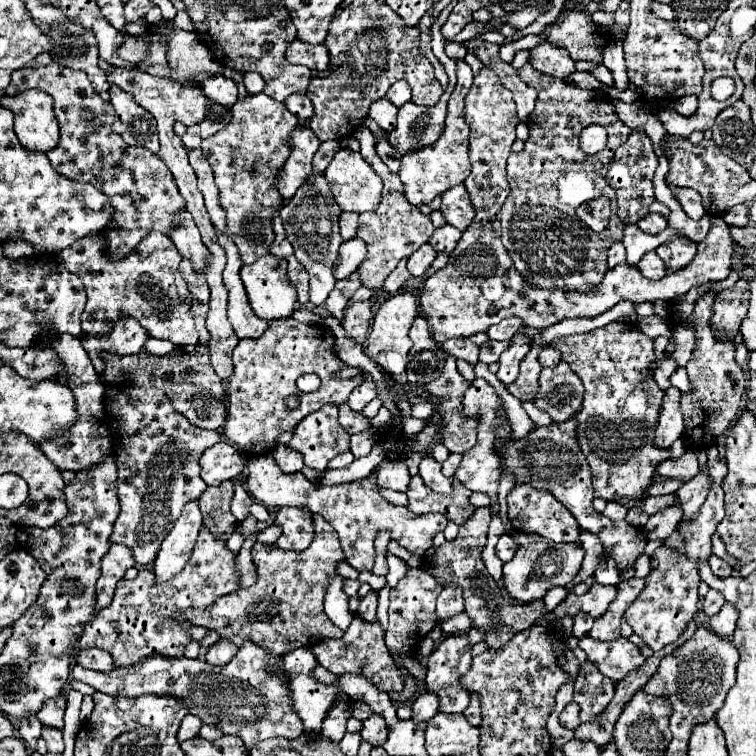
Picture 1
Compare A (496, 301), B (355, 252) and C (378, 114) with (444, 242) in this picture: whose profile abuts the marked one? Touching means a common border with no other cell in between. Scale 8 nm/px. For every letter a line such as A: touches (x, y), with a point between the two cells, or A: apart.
A: touches (455, 244)
B: apart
C: apart

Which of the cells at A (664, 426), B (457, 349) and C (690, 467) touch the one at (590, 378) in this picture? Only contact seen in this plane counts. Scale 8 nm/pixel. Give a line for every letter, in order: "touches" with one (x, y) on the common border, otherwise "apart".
A: touches (657, 425)
B: apart
C: touches (656, 468)

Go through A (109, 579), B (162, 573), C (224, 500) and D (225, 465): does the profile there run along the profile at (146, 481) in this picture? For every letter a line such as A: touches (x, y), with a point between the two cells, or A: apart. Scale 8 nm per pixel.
A: touches (126, 548)
B: touches (172, 527)
C: touches (203, 492)
D: touches (200, 465)

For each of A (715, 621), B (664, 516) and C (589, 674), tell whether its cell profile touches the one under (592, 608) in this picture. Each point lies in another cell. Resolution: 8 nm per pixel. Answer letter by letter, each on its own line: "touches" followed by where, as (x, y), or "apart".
A: apart
B: apart
C: apart

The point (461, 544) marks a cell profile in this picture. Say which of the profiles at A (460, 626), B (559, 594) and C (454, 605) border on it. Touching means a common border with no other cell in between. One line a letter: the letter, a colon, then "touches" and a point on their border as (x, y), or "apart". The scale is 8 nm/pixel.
A: touches (469, 618)
B: touches (544, 605)
C: touches (462, 593)

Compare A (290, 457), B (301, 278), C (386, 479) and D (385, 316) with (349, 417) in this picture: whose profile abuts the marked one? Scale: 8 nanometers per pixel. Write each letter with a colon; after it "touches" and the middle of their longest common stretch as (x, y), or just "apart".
A: apart
B: apart
C: apart
D: apart

